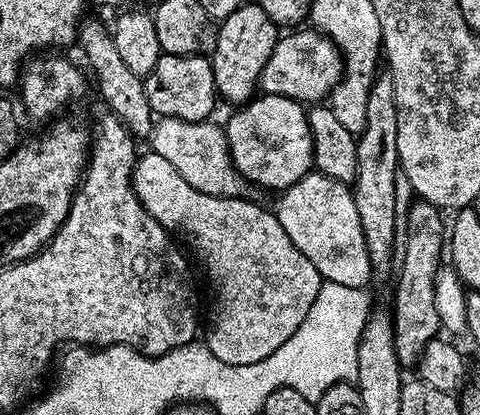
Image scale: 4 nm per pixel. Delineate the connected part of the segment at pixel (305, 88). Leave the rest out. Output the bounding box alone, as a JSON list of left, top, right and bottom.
[258,27,343,103]

